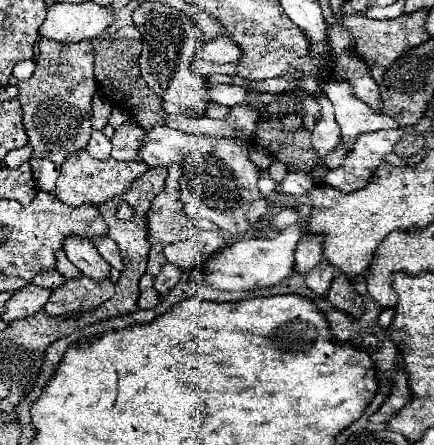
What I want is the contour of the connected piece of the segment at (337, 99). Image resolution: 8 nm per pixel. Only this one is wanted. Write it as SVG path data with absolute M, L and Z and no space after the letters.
M324 80L324 92L334 104L336 122L342 130L342 142L346 150L352 150L360 134L398 128L394 118L374 114L368 104L358 100L344 80Z

